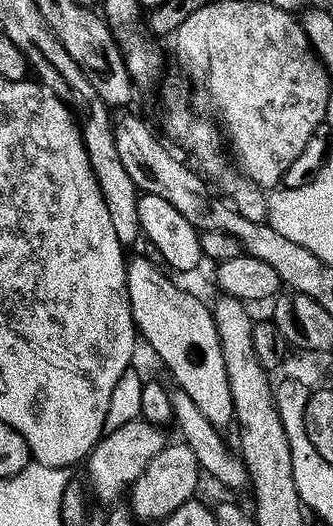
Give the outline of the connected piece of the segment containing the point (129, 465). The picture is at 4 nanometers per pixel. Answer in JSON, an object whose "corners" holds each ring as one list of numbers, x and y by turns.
{"corners":[[143,418,131,420,122,426,109,431,93,448,86,461,88,467,88,483,91,493,107,504,117,503,123,493,127,493,129,486,145,472,146,466,154,456,158,456,167,445,164,438,165,431]]}

